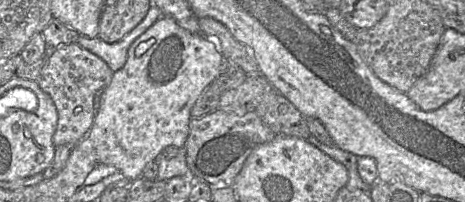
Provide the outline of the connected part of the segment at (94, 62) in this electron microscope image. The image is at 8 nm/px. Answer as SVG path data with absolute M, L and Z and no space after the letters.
M77 43L62 45L49 51L37 83L51 97L57 109L58 120L53 135L55 147L75 146L86 135L95 116L95 94L110 84L113 73L101 58Z

